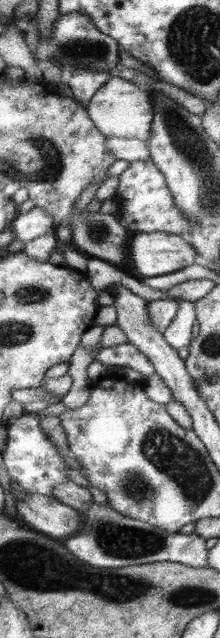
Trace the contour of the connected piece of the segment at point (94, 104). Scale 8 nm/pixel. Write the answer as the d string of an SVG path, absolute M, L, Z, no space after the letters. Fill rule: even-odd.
M116 75L108 77L106 83L96 90L96 93L84 103L89 118L104 136L124 139L139 139L147 143L149 138L149 123L153 118L152 99L146 87L136 86Z

